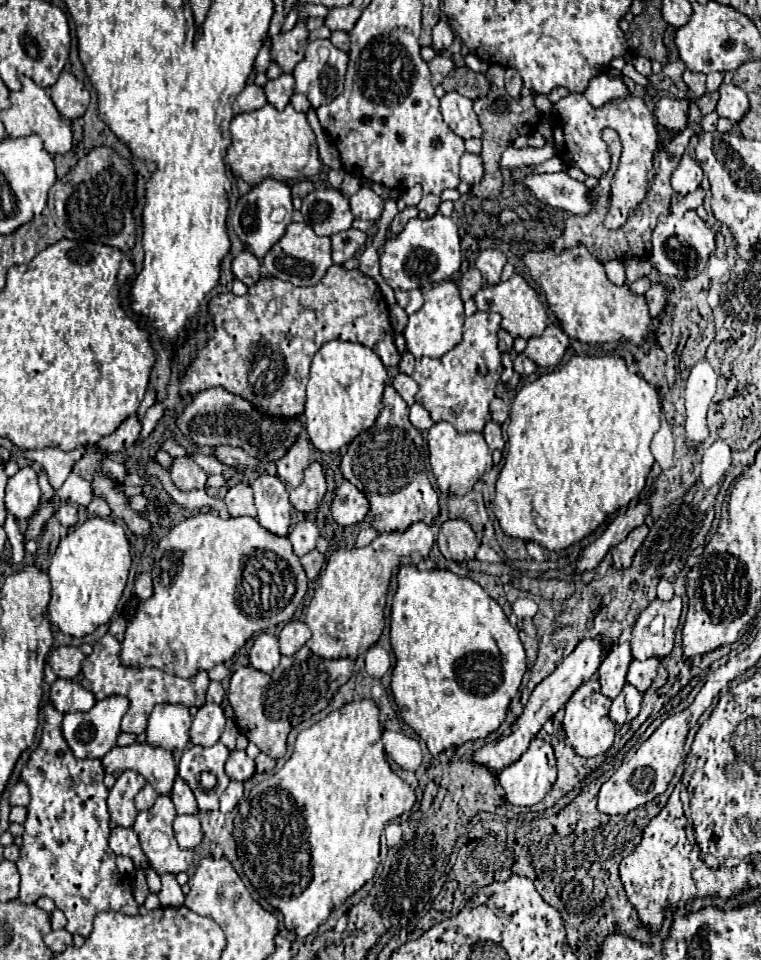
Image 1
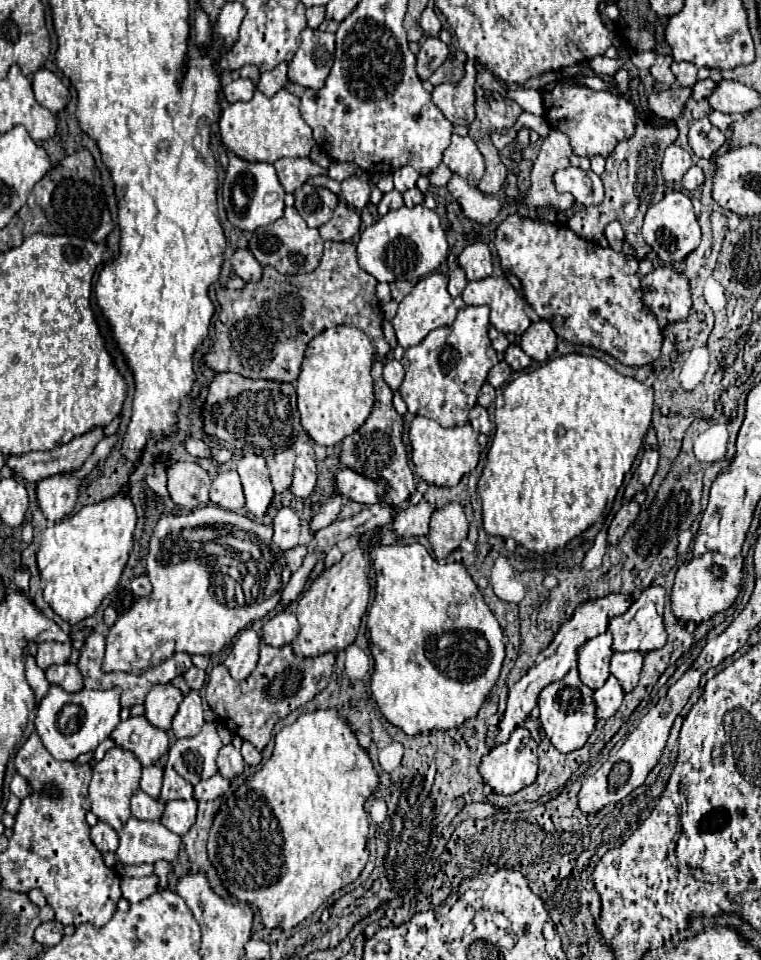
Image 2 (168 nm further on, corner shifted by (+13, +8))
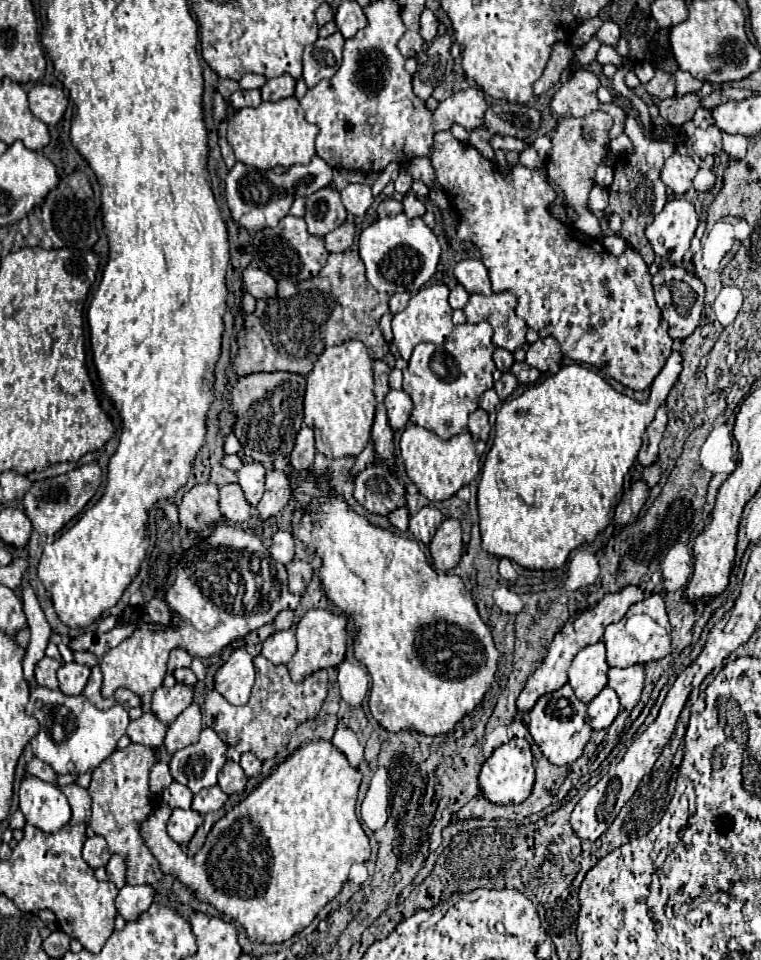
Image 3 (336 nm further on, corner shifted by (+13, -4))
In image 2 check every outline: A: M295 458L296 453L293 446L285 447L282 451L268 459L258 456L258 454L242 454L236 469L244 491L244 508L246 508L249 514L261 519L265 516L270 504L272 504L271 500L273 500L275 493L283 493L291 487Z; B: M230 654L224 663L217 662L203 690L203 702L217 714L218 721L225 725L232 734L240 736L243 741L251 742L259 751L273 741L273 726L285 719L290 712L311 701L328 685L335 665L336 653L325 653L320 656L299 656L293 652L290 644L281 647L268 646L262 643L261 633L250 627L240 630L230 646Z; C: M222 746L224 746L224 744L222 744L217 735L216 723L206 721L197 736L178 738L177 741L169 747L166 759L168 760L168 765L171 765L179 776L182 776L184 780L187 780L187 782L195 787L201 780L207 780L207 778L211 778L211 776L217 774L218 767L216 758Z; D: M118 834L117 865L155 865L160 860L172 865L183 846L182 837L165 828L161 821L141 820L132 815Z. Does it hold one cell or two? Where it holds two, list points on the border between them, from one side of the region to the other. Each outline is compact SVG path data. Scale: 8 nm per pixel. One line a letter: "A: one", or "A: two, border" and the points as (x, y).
A: two, border (266, 459), (266, 468), (275, 492)
B: two, border (262, 643), (259, 646), (256, 666), (243, 679), (232, 677), (224, 663)
C: one
D: one

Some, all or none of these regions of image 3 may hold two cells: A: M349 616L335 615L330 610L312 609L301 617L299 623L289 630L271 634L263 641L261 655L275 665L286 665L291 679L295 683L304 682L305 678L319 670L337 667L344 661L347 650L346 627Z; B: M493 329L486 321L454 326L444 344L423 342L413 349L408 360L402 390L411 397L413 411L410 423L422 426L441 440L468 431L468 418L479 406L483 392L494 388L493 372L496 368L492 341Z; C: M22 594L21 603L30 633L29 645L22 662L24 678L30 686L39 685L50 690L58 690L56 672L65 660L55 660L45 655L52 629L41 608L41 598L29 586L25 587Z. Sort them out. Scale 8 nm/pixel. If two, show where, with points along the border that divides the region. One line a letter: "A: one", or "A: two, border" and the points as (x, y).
A: two, border (294, 627), (296, 650), (287, 664)
B: one
C: two, border (45, 656), (34, 666), (33, 674), (37, 684)

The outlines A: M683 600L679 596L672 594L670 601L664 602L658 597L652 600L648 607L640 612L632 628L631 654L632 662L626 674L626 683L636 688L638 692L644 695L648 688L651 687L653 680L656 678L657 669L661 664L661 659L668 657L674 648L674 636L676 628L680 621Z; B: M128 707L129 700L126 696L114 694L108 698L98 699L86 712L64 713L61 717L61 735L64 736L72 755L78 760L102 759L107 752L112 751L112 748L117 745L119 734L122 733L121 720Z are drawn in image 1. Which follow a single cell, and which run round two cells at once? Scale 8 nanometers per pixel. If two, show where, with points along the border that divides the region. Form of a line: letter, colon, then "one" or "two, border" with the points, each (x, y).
A: two, border (633, 659), (645, 659), (653, 656), (660, 659)
B: one

